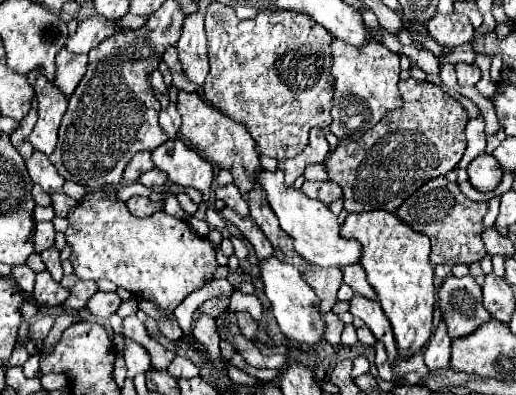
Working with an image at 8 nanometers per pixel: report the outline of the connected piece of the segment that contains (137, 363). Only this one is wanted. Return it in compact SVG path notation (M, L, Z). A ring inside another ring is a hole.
M125 336L124 339L123 358L127 362L127 378L135 378L139 372L147 372L147 368L151 368L149 354L141 344Z

